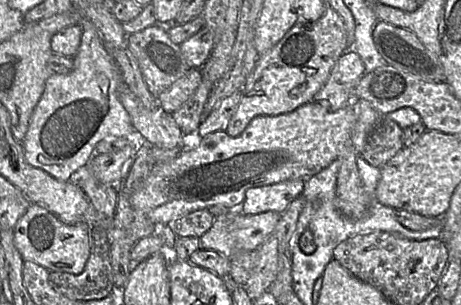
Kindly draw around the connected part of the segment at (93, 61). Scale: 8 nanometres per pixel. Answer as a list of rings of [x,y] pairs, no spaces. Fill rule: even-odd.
[[[87,18],[81,22],[82,37],[79,49],[73,57],[73,70],[67,74],[53,73],[46,81],[45,90],[38,101],[28,130],[22,142],[25,160],[33,167],[39,168],[60,181],[74,179],[74,173],[85,166],[96,152],[96,145],[109,137],[123,137],[129,140],[134,153],[143,143],[147,143],[137,132],[130,115],[119,99],[123,84],[121,71],[113,56],[105,49],[95,25]]]

